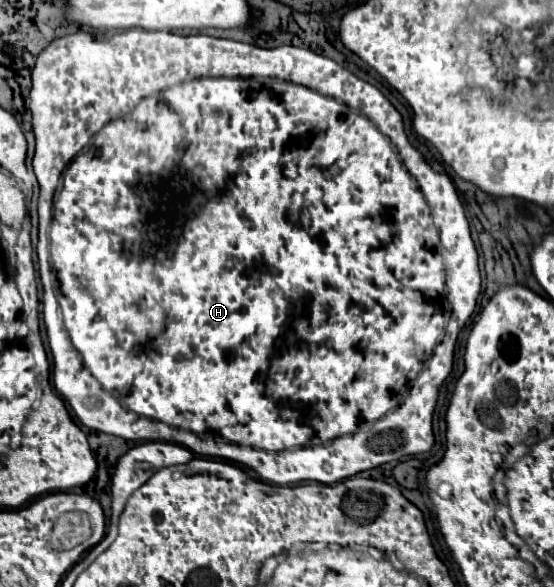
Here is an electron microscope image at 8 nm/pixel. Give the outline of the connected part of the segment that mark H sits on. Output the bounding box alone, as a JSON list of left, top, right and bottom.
[28,30,482,486]

